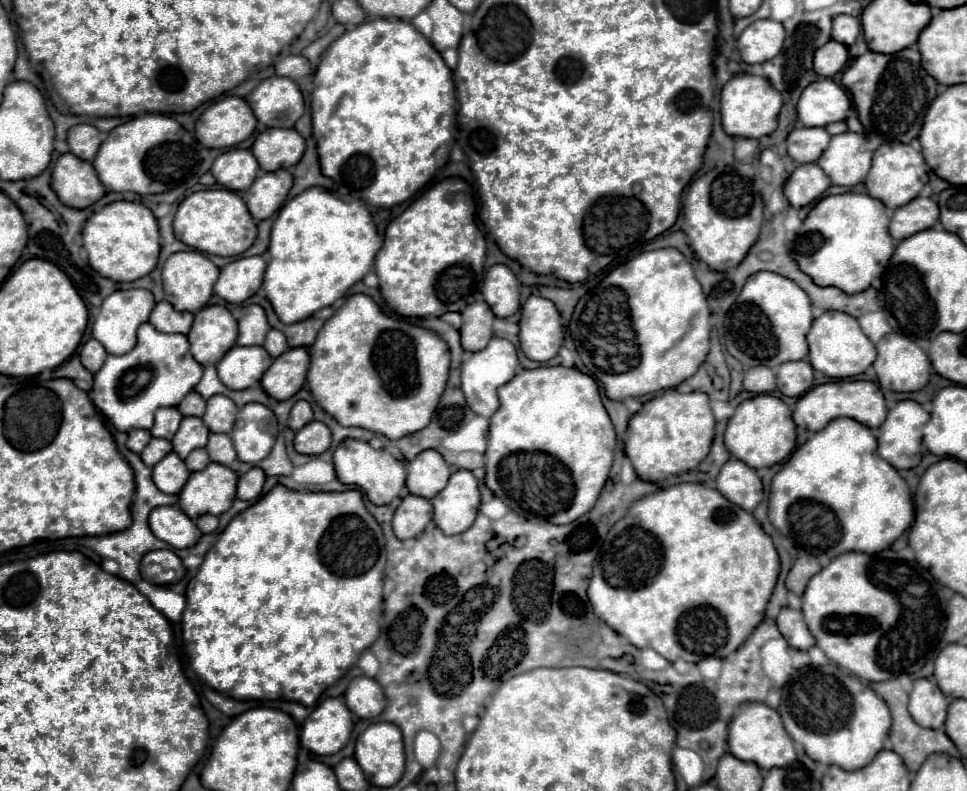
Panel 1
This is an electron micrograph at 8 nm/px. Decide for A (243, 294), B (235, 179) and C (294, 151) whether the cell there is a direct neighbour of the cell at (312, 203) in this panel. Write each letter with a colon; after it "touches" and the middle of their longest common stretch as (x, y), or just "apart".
A: touches (264, 274)
B: apart
C: apart

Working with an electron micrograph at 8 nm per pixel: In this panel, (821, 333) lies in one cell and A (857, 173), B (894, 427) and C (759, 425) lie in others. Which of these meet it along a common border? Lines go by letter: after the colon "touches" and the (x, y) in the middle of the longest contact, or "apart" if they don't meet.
A: apart
B: apart
C: apart

